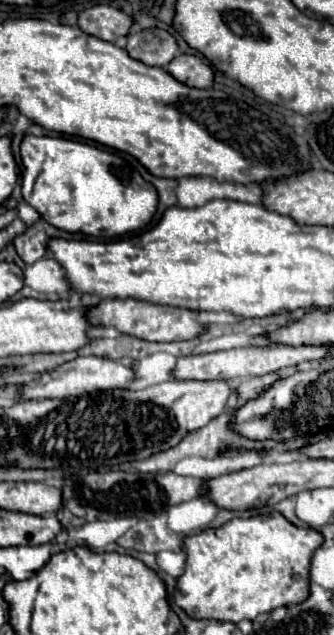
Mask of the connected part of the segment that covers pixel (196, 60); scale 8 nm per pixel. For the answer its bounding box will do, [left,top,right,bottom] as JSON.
[168,54,214,88]

